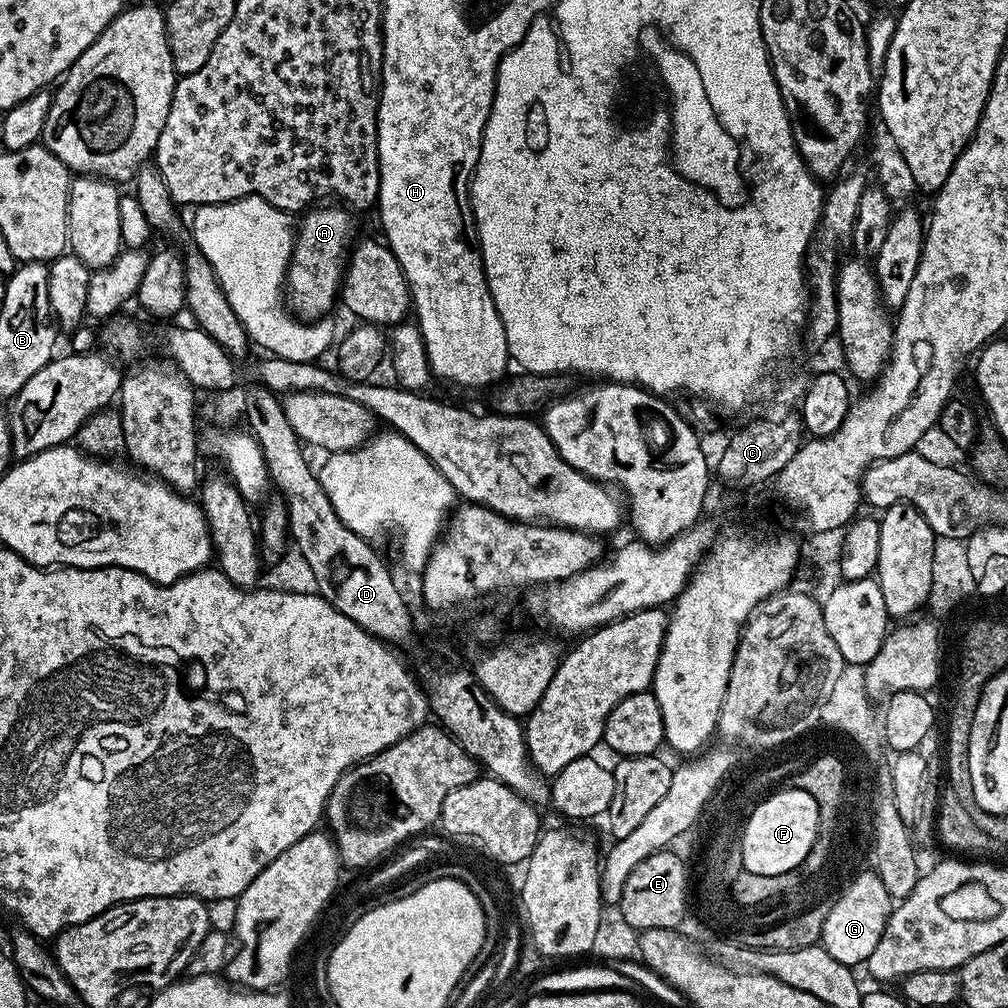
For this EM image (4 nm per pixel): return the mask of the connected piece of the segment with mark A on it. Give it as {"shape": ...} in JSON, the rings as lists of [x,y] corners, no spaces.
{"shape":[[[313,206],[299,217],[294,232],[292,260],[288,264],[286,304],[297,320],[305,322],[325,319],[328,311],[338,304],[346,257],[357,239],[353,213],[347,207],[324,207],[328,206]]]}

